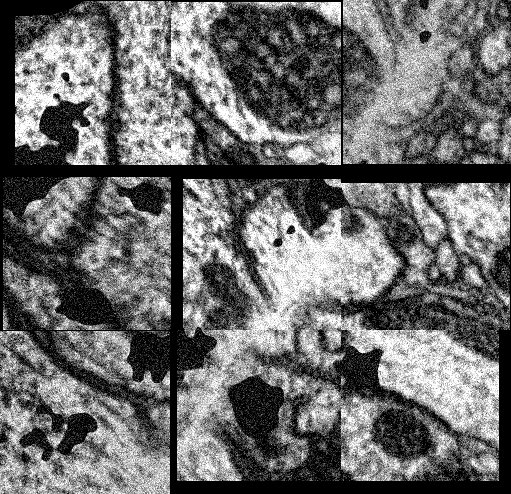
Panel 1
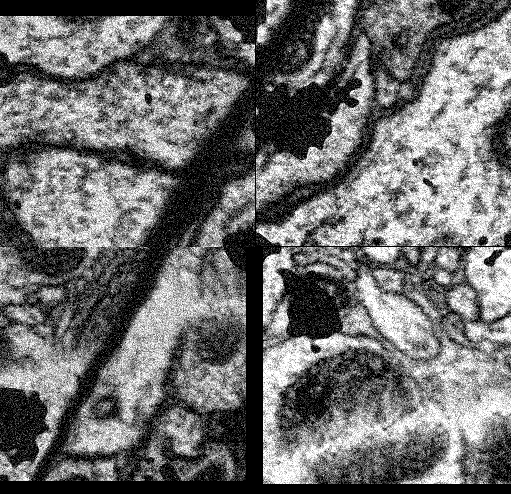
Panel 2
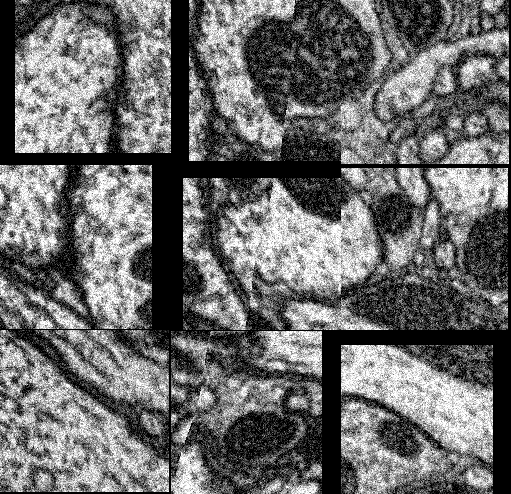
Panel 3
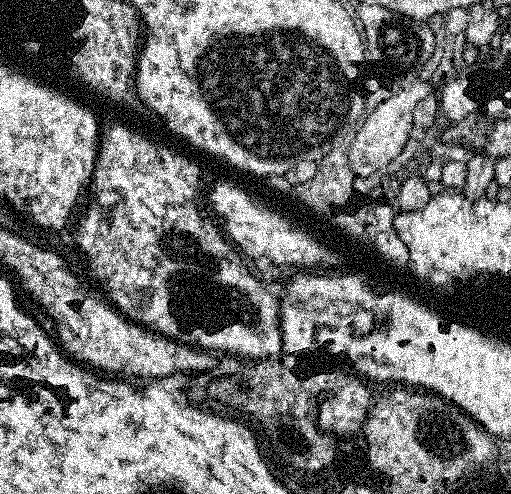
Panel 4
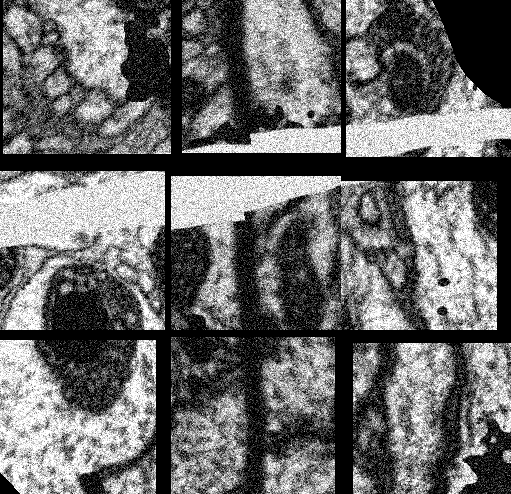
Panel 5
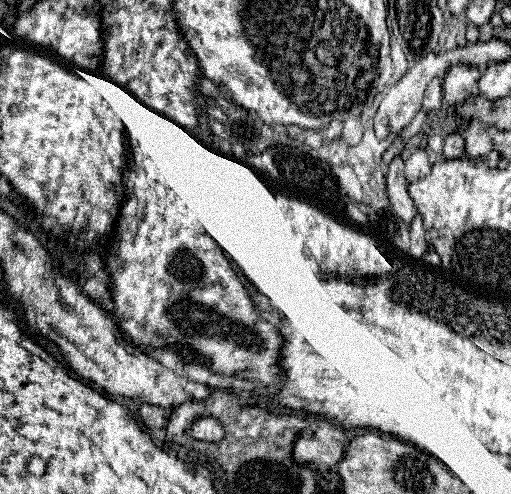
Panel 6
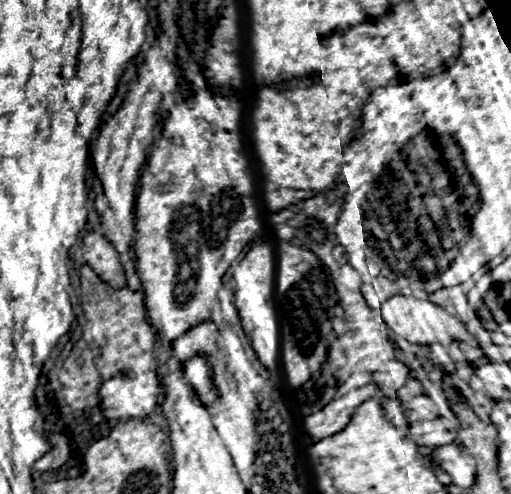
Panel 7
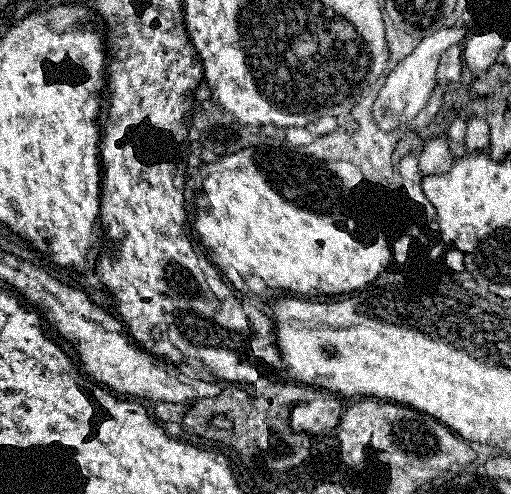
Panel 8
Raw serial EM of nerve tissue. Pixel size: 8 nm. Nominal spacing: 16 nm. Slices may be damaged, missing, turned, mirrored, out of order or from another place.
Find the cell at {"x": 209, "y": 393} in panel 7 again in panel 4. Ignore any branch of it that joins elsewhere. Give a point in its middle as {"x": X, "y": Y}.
{"x": 363, "y": 324}

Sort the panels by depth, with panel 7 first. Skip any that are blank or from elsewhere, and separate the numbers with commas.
7, 1, 4, 2, 8, 5, 6, 3

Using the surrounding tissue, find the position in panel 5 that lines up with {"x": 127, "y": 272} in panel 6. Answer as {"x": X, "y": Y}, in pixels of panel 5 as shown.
{"x": 315, "y": 391}

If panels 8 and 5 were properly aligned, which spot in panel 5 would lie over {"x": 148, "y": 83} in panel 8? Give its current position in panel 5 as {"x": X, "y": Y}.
{"x": 201, "y": 468}

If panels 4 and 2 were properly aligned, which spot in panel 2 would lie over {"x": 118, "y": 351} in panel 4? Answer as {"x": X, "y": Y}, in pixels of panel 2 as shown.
{"x": 342, "y": 127}

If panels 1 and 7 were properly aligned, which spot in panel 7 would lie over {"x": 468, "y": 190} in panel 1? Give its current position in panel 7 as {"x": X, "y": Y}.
{"x": 393, "y": 441}

